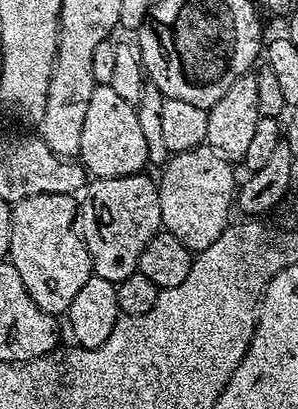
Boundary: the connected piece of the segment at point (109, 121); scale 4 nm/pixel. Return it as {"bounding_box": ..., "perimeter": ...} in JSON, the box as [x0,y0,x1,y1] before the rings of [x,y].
{"bounding_box":[78,85,149,179],"perimeter":[[[97,85],[90,93],[86,119],[82,121],[82,145],[78,159],[84,164],[85,172],[98,179],[139,175],[149,166],[146,141],[142,125],[138,125],[136,108],[122,101],[112,87]]]}

